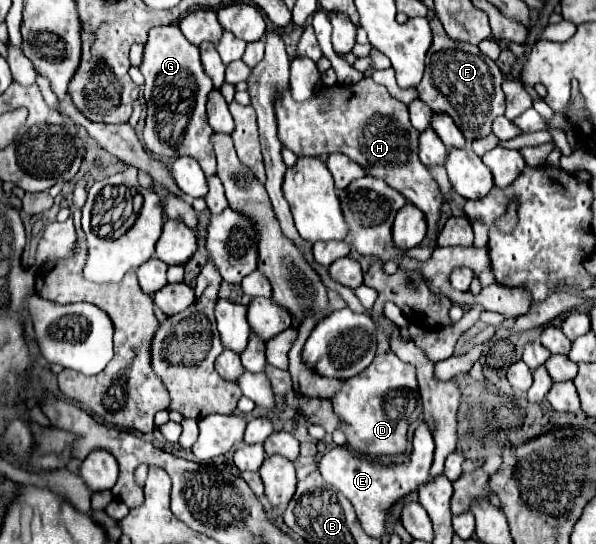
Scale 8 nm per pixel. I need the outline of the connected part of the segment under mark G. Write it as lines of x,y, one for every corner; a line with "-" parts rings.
178,24
152,28
148,34
144,60
140,66
146,84
144,98
148,106
148,118
144,128
146,146
160,156
178,158
192,156
198,160
206,176
216,176
216,156
210,136
214,134
206,120
206,100
212,90
210,78
204,74
198,46
188,42

